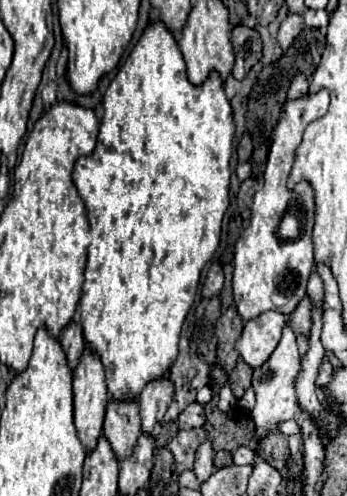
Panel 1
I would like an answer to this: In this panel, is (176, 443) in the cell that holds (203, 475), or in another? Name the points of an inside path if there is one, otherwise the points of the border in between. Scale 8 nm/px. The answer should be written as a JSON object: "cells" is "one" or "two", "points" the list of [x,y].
{"cells":"two","points":[[193,470],[197,447],[199,447],[199,445],[201,445],[201,443],[203,443],[203,441],[205,441],[205,439],[208,438]]}

